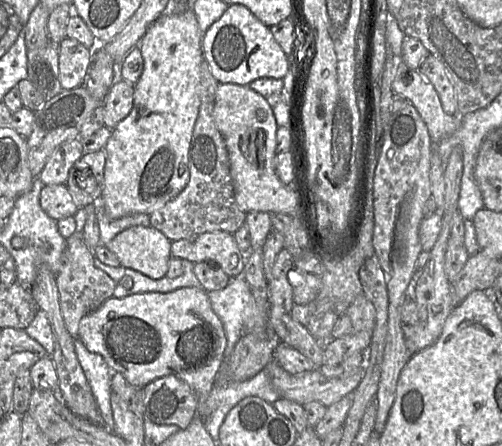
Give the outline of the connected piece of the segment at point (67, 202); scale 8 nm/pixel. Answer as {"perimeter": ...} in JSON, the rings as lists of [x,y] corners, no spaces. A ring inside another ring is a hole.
{"perimeter":[[[66,184],[45,185],[39,201],[41,208],[55,221],[74,216],[79,210]]]}

